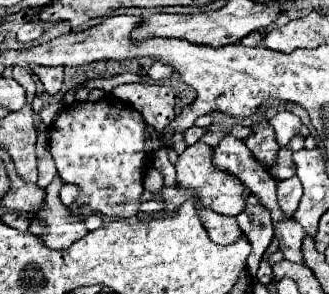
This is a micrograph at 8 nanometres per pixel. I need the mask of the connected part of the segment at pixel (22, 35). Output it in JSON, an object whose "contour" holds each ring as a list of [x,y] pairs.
{"contour":[[[25,22],[25,24],[17,30],[17,40],[19,40],[19,42],[33,42],[33,40],[37,40],[41,34],[43,34],[43,30],[41,30],[39,24],[35,24],[35,22]]]}

